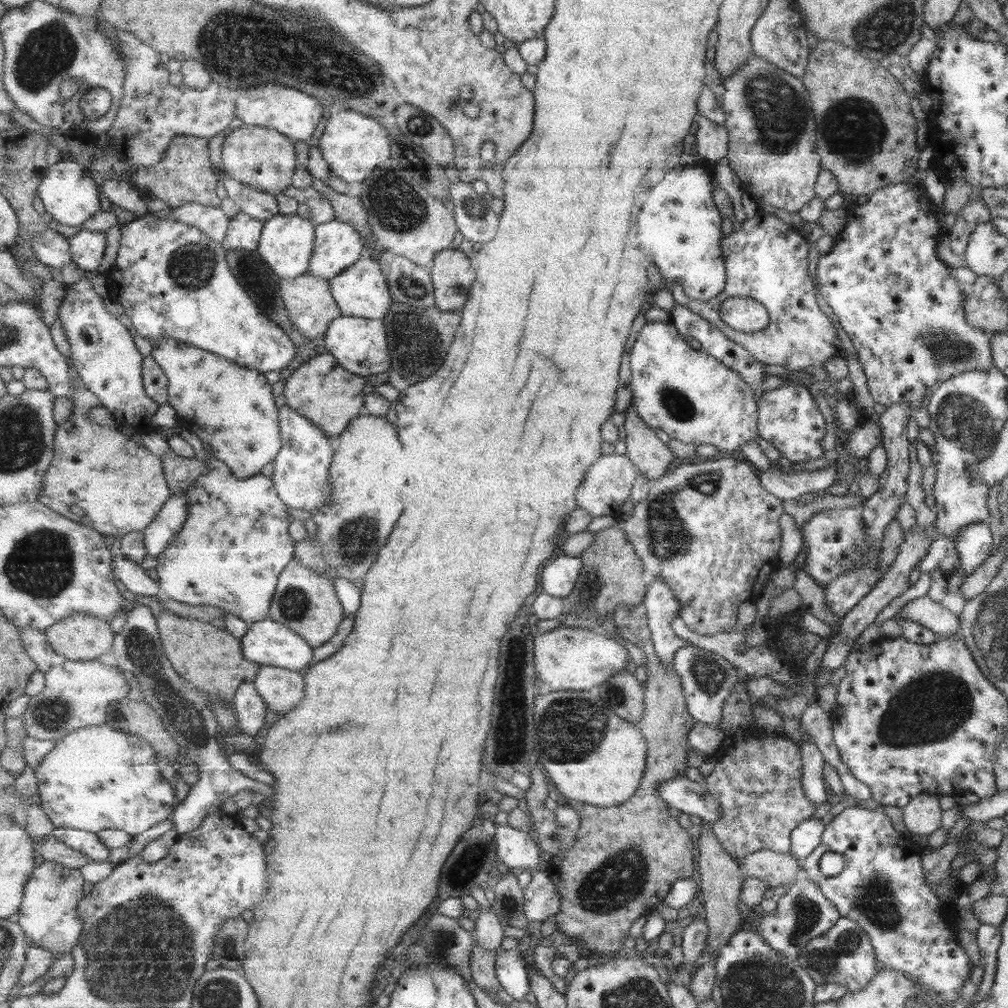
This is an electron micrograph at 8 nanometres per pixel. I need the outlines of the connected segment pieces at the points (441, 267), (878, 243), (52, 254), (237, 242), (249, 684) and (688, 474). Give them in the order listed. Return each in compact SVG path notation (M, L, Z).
M460 249L442 250L438 252L434 266L431 273L438 307L450 312L463 311L477 282L474 259Z
M909 183L891 184L877 191L874 191L869 200L864 204L856 204L847 209L848 218L846 229L835 236L836 245L828 254L820 255L818 258L818 268L816 269L820 288L825 301L833 308L844 331L850 336L850 342L858 351L858 359L862 364L863 371L868 379L869 392L875 403L884 404L886 408L894 403L910 401L912 410L921 408L921 401L926 394L927 388L932 391L948 378L968 370L986 371L994 365L992 360L992 348L990 348L990 333L982 332L974 326L970 326L964 318L964 297L954 275L948 272L948 267L940 260L936 254L937 245L943 236L938 229L938 212L936 205L928 198L921 186L912 186Z
M54 229L38 234L34 240L37 256L46 264L56 268L66 268L74 262L71 252L71 242Z
M240 212L231 219L227 245L238 252L257 252L261 248L261 239L265 230L265 223L256 220L247 212Z
M246 681L235 698L236 711L241 718L240 733L258 734L268 720L268 703L262 698L255 681Z
M731 454L729 458L719 455L717 460L698 463L680 461L676 463L668 475L654 481L650 495L646 500L636 504L633 516L628 519L622 519L622 529L628 533L628 539L636 545L638 553L644 559L647 573L668 581L681 602L688 605L685 606L685 610L681 613L681 619L685 621L688 628L695 630L700 635L714 635L719 631L732 631L738 626L737 619L740 604L748 600L755 602L762 594L763 587L771 579L776 567L781 566L781 560L779 559L781 545L779 518L783 513L782 500L762 487L761 480L758 477L758 470L750 462L734 459Z

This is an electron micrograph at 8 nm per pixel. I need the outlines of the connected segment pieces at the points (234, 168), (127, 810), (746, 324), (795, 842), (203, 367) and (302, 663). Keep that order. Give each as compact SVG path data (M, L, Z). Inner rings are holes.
M244 125L232 131L224 144L224 168L235 180L263 191L279 195L294 184L298 162L298 151L288 136L267 127Z
M108 723L103 726L79 729L66 736L66 738L58 740L58 746L56 746L56 748L54 748L54 750L42 761L42 764L36 768L41 796L40 807L46 812L57 828L78 828L80 830L88 830L88 832L95 832L96 834L106 829L116 828L126 830L128 834L132 834L133 836L144 834L144 832L148 832L150 828L158 826L160 822L172 819L178 806L178 794L176 794L175 783L164 776L164 773L160 770L160 766L158 766L158 758L157 749L154 748L154 745L152 745L146 737L134 735L134 733L129 734L128 732L123 732Z
M730 297L721 304L721 318L730 328L742 332L758 332L769 324L763 304L748 297Z
M813 816L798 824L791 834L789 852L798 860L806 859L820 844L826 822Z
M176 338L156 342L152 355L168 373L170 403L183 418L182 427L211 445L215 456L233 468L239 477L260 474L284 447L281 409L267 373L234 364L214 352L182 344Z
M270 617L261 622L250 624L250 630L243 639L243 648L245 656L253 662L290 668L298 672L305 672L309 668L308 664L315 660L315 649L306 641L305 636Z

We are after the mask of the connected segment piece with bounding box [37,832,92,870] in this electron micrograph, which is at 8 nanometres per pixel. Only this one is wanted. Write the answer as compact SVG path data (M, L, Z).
M53 832L37 844L37 856L42 856L46 861L54 860L67 868L80 870L92 862L92 858L60 841Z

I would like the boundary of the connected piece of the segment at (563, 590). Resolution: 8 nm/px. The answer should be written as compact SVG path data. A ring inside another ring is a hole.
M560 555L542 573L543 591L565 600L570 599L582 579L584 567L581 557Z

